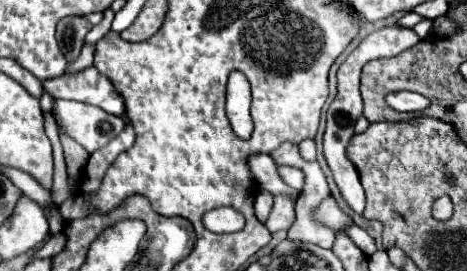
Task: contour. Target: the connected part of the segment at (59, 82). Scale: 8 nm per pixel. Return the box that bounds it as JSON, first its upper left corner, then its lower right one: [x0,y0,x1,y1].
[42,66,125,116]

